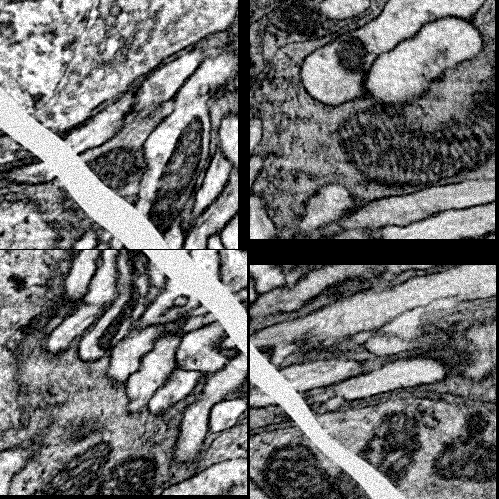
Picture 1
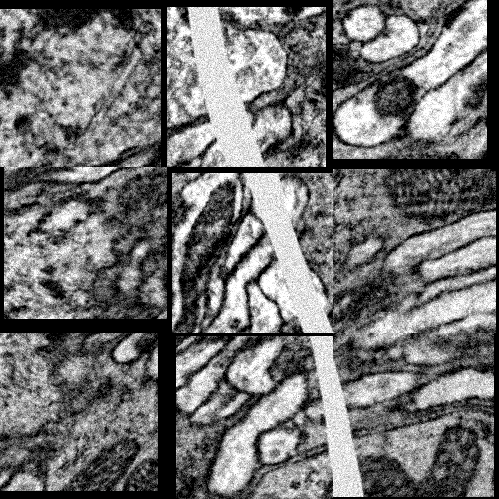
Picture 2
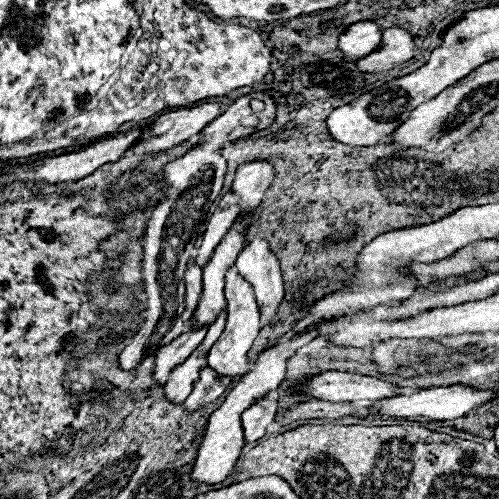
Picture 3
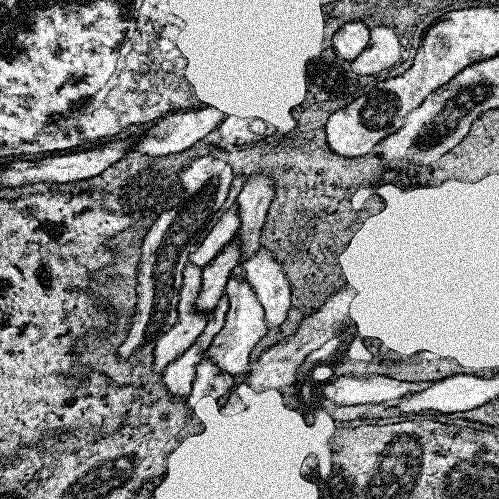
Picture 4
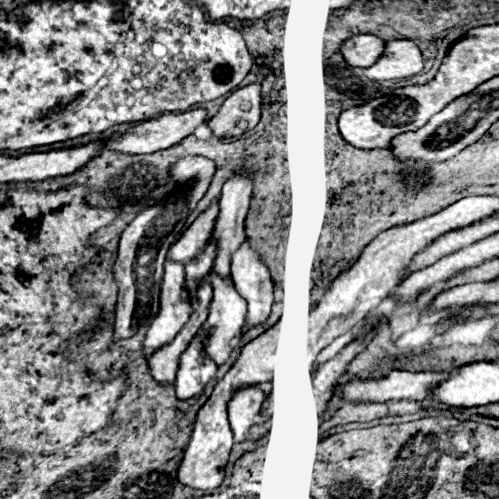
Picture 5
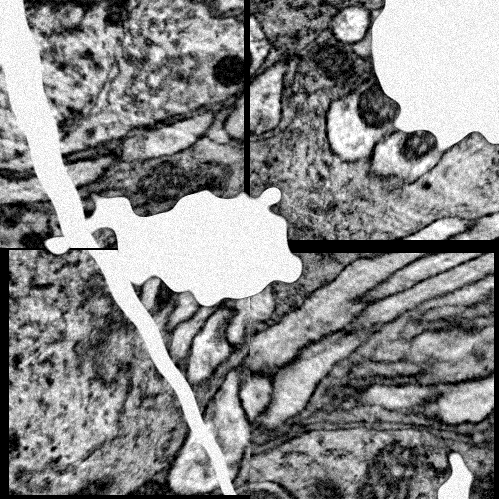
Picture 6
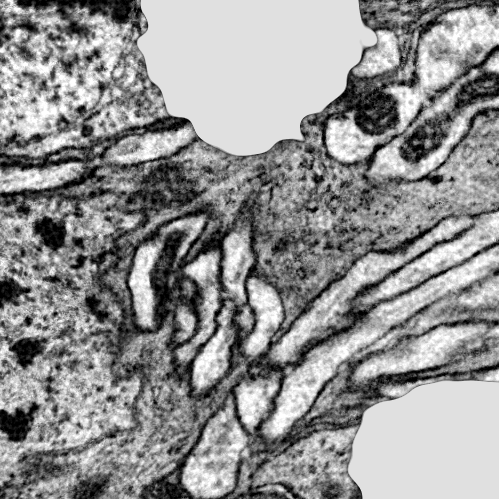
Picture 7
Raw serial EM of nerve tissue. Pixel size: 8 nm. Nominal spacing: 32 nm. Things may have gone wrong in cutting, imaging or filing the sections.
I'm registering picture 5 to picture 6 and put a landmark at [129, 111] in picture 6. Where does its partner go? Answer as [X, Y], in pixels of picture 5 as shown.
[119, 107]

